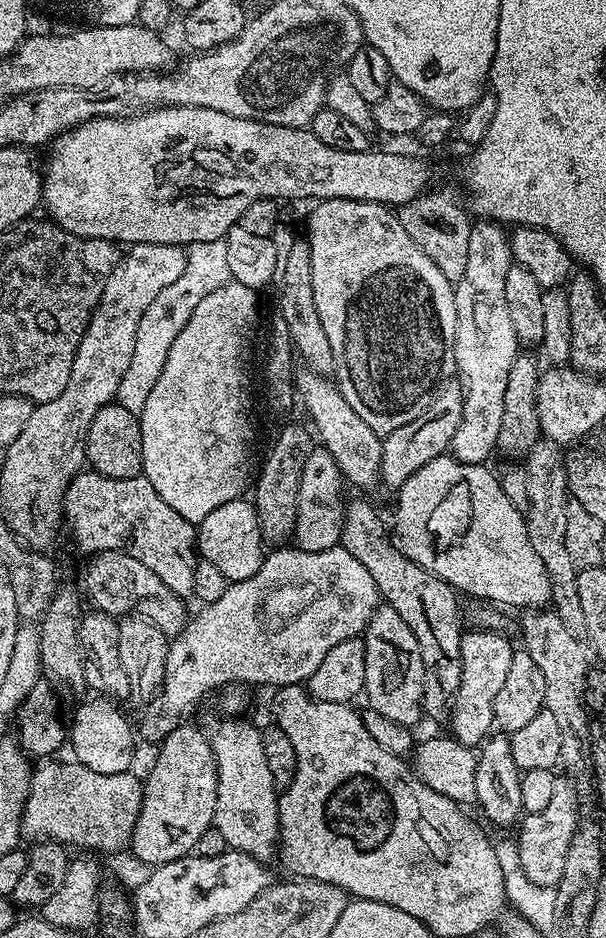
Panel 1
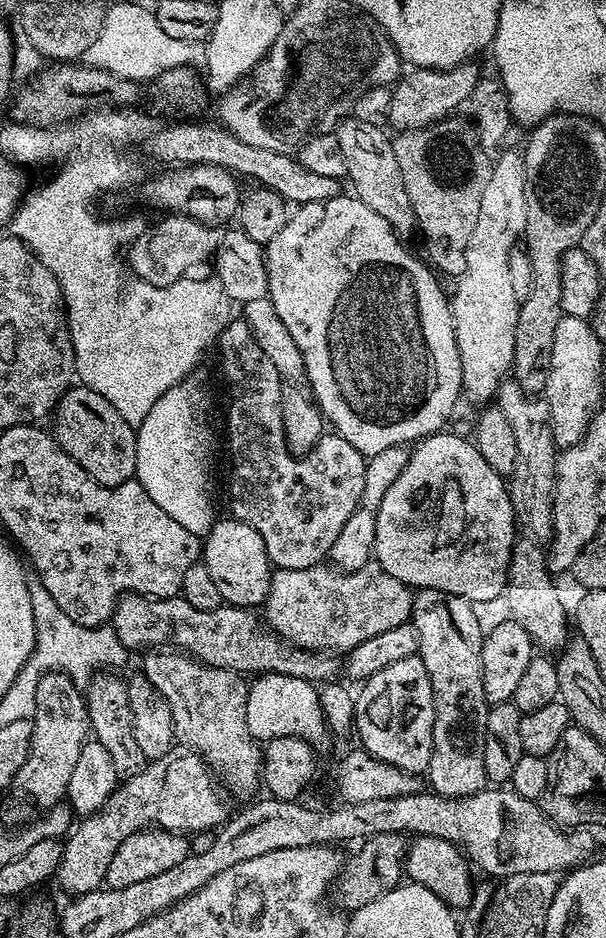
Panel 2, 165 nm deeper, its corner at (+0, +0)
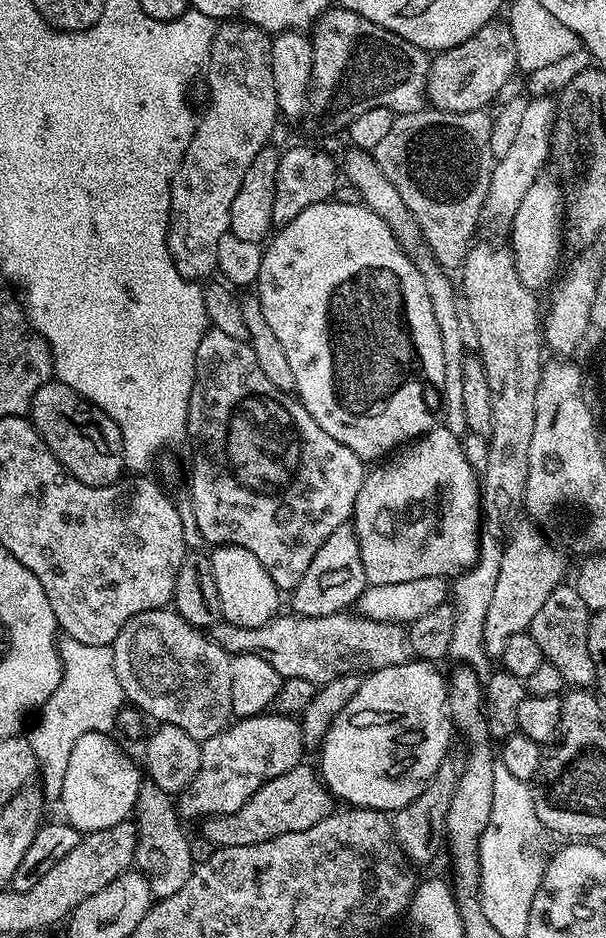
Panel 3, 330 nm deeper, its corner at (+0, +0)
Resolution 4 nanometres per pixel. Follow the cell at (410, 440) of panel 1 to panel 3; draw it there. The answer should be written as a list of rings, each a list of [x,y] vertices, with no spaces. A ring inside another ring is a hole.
[[[351,523],[343,524],[338,526],[338,530],[334,530],[334,534],[330,534],[330,538],[326,538],[326,542],[322,542],[322,547],[318,554],[314,554],[306,574],[302,574],[302,582],[291,589],[291,611],[298,616],[329,616],[351,609],[359,601],[367,584],[356,529]]]

